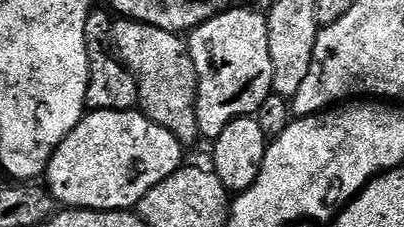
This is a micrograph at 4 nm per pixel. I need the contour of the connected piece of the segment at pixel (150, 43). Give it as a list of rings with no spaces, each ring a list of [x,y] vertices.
[[[119,19],[114,22],[111,40],[117,56],[135,77],[139,88],[138,108],[153,123],[165,127],[185,147],[200,140],[197,127],[197,71],[188,42],[180,34],[170,33],[149,23]]]

